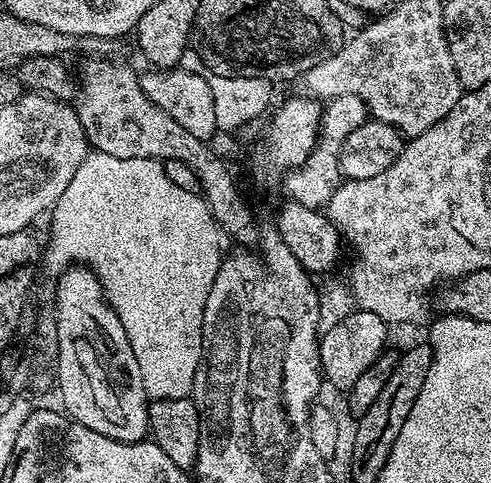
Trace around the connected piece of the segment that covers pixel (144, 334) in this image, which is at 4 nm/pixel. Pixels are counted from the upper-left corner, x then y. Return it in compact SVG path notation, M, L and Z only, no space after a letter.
M88 151L87 156L77 166L77 174L73 174L73 182L65 186L65 194L57 198L55 207L50 209L51 233L45 236L45 260L51 264L62 266L86 266L94 272L101 282L103 292L111 303L111 309L121 318L121 326L125 326L125 334L129 334L129 346L133 346L133 354L137 358L137 366L141 366L141 382L145 386L148 401L168 400L191 396L191 387L195 384L195 371L203 361L203 315L207 301L207 289L213 286L217 278L217 270L221 263L219 256L219 240L221 233L209 210L206 199L202 195L194 196L189 190L181 190L173 181L167 184L147 184L147 176L139 176L139 164L107 164L103 160L103 152Z

